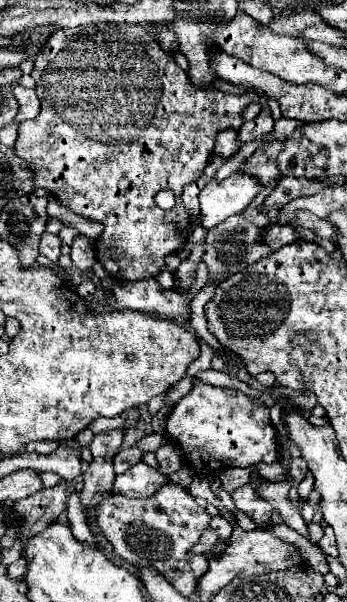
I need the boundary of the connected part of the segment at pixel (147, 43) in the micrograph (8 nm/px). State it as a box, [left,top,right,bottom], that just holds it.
[16,23,260,281]

